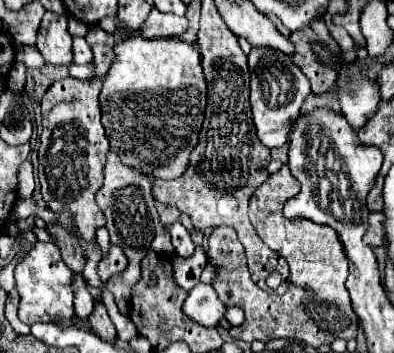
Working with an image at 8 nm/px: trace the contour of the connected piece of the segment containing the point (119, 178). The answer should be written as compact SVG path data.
M109 151L107 153L107 165L105 165L105 181L103 187L97 191L97 205L105 215L107 229L111 235L111 243L119 245L125 255L127 255L127 267L121 273L115 273L107 283L107 291L113 293L115 303L123 315L129 315L129 305L131 305L131 295L133 295L133 285L139 283L141 279L141 261L143 257L151 251L157 251L163 257L175 255L173 243L169 239L167 227L161 223L159 213L155 209L155 199L151 193L151 183L145 175L133 171L131 167L123 165L119 155Z

